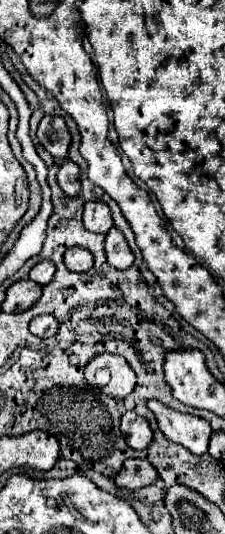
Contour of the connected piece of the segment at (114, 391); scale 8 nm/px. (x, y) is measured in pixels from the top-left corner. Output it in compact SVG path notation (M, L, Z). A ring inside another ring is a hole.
M100 354L84 368L86 383L100 392L124 400L136 386L136 374L122 356Z

